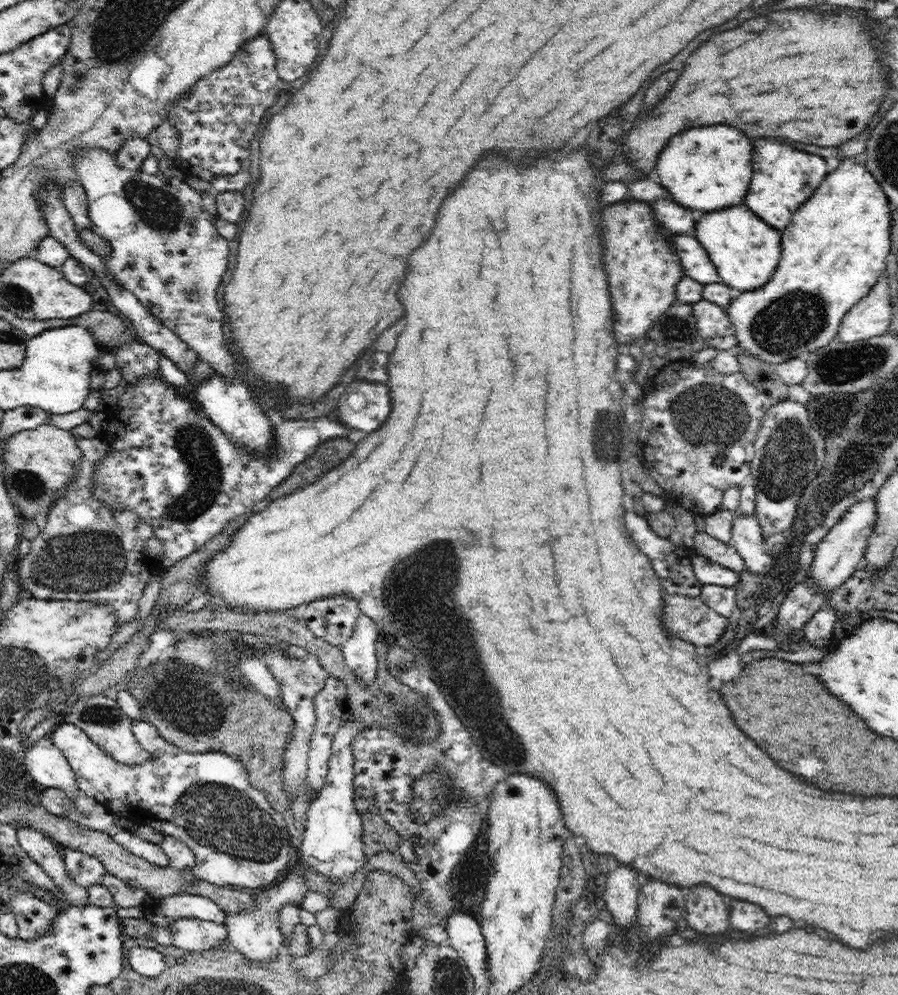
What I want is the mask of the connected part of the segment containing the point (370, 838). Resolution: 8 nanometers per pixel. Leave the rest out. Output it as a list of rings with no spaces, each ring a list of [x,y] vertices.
[[[354,796],[354,806],[363,822],[362,841],[367,857],[380,852],[396,852],[400,835],[380,814],[373,796]]]

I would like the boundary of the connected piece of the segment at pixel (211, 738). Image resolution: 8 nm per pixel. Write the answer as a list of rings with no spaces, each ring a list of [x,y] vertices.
[[[173,657],[152,662],[144,678],[129,688],[142,711],[142,720],[156,727],[158,734],[183,751],[203,753],[222,751],[240,759],[248,768],[250,784],[260,790],[272,808],[282,815],[291,836],[291,847],[298,852],[305,834],[307,810],[317,797],[308,783],[290,802],[282,787],[284,748],[292,729],[292,715],[284,702],[276,704],[242,676],[228,677],[217,670],[202,670],[179,664]]]

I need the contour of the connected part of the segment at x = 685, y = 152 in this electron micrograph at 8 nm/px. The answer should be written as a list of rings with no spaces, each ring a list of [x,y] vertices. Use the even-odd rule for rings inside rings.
[[[700,126],[676,134],[658,156],[656,172],[670,196],[694,210],[722,210],[742,204],[752,180],[752,140],[736,126]]]

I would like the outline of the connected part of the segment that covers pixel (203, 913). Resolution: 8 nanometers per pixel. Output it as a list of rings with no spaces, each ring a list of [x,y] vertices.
[[[193,893],[155,898],[144,907],[145,918],[154,925],[166,928],[178,919],[194,918],[224,925],[227,914],[216,902]]]

